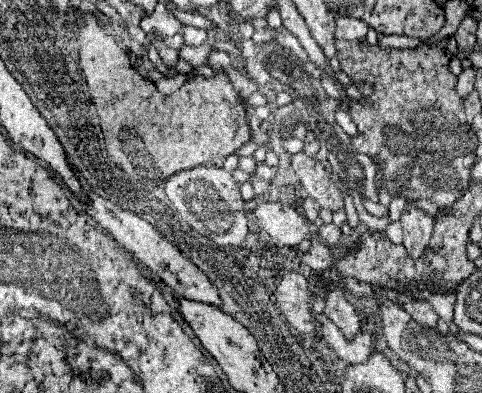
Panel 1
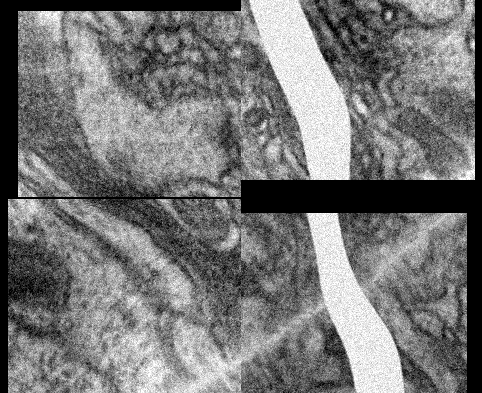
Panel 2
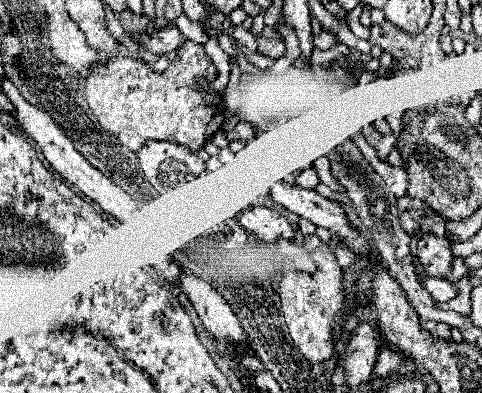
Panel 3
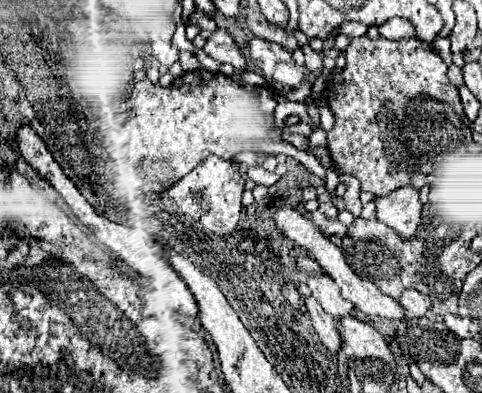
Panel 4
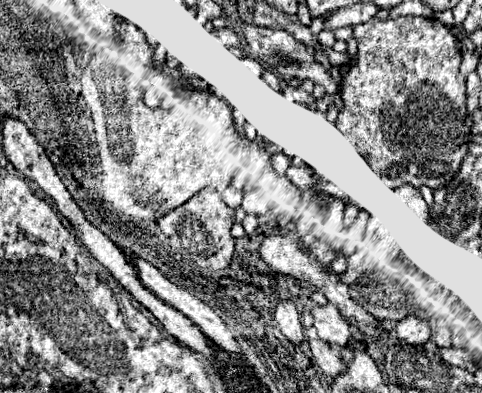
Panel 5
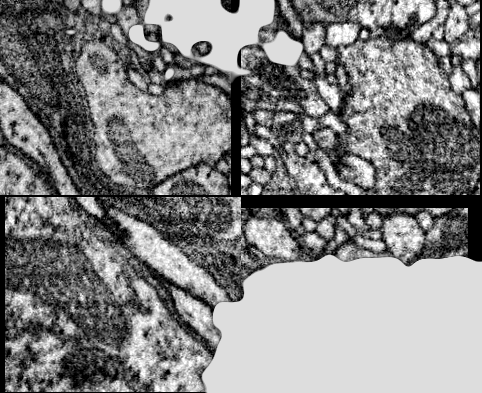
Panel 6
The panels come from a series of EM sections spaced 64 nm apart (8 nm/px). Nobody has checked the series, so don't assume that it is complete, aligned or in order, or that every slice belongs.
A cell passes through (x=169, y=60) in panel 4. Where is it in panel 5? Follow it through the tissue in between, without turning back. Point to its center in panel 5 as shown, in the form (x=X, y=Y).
(x=140, y=57)

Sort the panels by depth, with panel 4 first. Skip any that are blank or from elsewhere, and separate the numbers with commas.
4, 5, 6, 1, 2, 3

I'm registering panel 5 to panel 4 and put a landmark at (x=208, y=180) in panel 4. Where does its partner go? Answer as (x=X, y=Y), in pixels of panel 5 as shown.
(x=202, y=216)

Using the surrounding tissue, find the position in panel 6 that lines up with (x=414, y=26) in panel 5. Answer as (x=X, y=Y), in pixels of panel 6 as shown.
(x=395, y=45)

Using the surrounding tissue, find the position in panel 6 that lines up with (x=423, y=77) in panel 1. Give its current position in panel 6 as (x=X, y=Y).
(x=418, y=74)

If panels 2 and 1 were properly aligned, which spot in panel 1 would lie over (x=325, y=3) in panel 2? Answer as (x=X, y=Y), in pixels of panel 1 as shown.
(x=312, y=23)

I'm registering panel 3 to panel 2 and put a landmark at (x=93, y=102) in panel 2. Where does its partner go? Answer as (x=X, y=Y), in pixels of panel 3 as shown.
(x=98, y=67)

